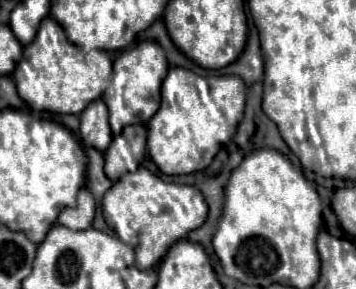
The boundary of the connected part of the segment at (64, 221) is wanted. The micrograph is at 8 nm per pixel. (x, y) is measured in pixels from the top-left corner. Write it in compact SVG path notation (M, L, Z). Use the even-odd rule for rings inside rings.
M82 187L78 193L76 207L66 207L58 215L58 223L68 229L88 229L94 219L94 209L96 209L96 203L92 193L86 187Z

